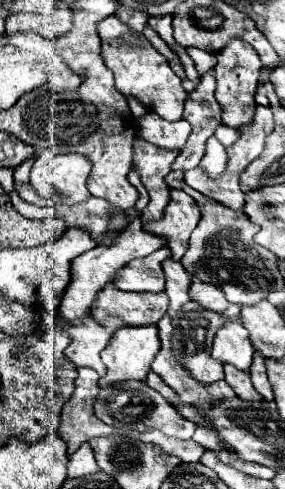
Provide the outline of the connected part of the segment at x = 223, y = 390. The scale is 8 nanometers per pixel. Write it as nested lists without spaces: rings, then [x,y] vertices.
[[[165,316],[159,324],[159,336],[161,336],[161,352],[155,356],[151,370],[161,376],[161,380],[171,386],[175,392],[181,394],[183,402],[189,402],[189,398],[205,398],[205,400],[215,400],[215,398],[229,398],[235,396],[231,386],[225,380],[217,380],[217,384],[197,384],[193,376],[189,376],[189,370],[183,368],[183,364],[173,356],[173,346],[171,346],[171,320]]]

